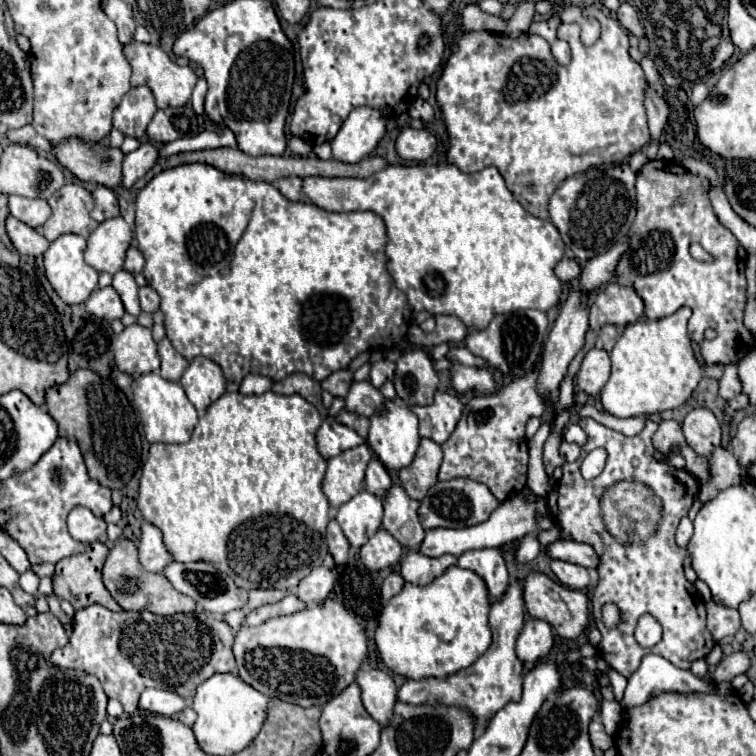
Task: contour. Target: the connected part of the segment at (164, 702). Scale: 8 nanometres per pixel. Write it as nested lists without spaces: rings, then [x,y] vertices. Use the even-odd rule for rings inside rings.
[[[146,688],[140,694],[140,702],[138,702],[138,708],[154,712],[154,714],[162,714],[162,716],[174,716],[184,706],[186,706],[184,698],[180,698],[176,692],[156,690],[156,688]]]

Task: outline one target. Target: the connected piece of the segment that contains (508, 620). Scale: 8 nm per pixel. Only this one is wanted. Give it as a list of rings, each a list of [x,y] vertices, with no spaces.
[[[510,582],[506,592],[492,602],[490,608],[490,628],[492,628],[492,644],[490,648],[468,668],[448,676],[444,680],[438,678],[424,678],[424,680],[406,680],[398,692],[398,700],[408,704],[448,704],[470,710],[474,716],[476,726],[484,726],[490,716],[494,716],[504,704],[512,700],[520,700],[522,692],[522,678],[524,678],[524,664],[518,660],[514,652],[516,638],[524,626],[524,598],[522,598],[522,584]]]

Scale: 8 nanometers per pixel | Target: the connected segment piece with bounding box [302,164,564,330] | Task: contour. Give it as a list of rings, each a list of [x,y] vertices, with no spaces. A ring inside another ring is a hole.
[[[422,164],[422,166],[386,166],[384,170],[368,176],[368,178],[304,178],[302,180],[302,192],[304,196],[316,204],[318,208],[326,210],[326,212],[352,212],[352,210],[370,210],[376,212],[378,216],[384,218],[384,224],[388,226],[388,244],[386,244],[386,256],[388,260],[388,270],[394,276],[396,286],[406,294],[410,306],[420,312],[426,310],[432,316],[438,314],[450,314],[456,316],[460,320],[464,320],[468,330],[476,330],[476,328],[486,328],[492,320],[492,316],[496,314],[504,314],[504,312],[514,312],[514,310],[526,310],[526,308],[536,308],[542,312],[548,312],[550,308],[554,308],[560,302],[560,294],[562,294],[562,282],[556,278],[554,274],[554,266],[564,258],[564,242],[560,238],[558,228],[550,222],[550,220],[540,220],[532,214],[528,214],[520,202],[514,200],[512,192],[506,188],[504,178],[500,176],[498,168],[490,166],[484,168],[480,172],[474,174],[462,174],[456,166],[452,164]]]

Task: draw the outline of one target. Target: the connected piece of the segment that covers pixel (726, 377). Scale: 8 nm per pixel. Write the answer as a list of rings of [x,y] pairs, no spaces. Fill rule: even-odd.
[[[726,364],[724,374],[720,378],[720,396],[724,400],[732,400],[742,392],[742,384],[738,378],[738,364]]]

